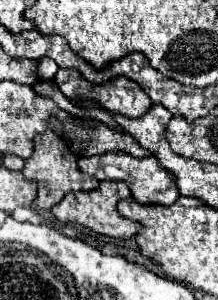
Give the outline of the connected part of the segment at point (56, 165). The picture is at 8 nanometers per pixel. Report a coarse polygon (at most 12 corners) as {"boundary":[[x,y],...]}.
{"boundary":[[52,130],[36,134],[22,174],[38,184],[34,204],[50,210],[72,190],[100,182]]}

